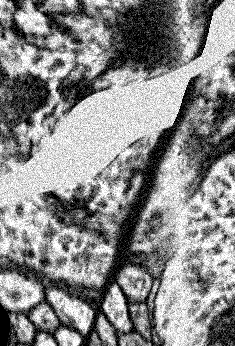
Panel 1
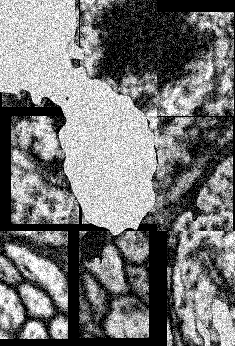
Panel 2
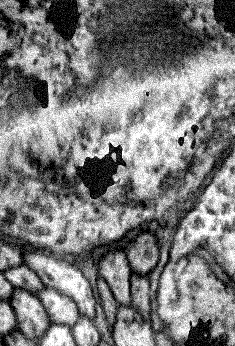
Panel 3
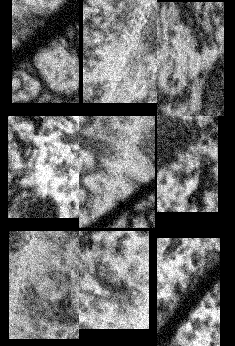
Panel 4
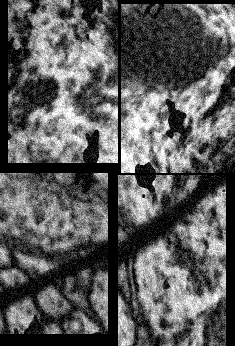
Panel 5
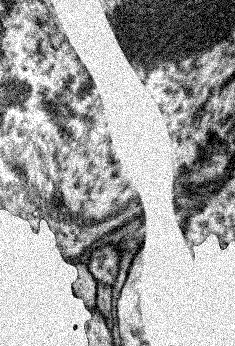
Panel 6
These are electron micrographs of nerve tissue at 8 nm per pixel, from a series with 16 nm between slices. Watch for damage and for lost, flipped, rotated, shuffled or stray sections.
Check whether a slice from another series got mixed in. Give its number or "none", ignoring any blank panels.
none

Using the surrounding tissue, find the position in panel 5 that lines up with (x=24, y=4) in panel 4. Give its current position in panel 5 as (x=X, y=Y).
(x=75, y=237)

